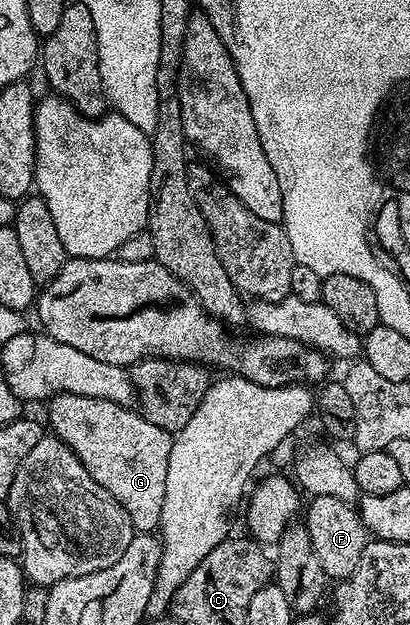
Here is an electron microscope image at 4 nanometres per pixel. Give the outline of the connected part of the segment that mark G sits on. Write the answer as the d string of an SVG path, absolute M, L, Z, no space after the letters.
M55 394L48 406L53 437L65 442L80 464L88 468L92 480L122 505L135 531L157 531L164 509L168 458L174 442L171 431L156 428L137 409L103 398Z

